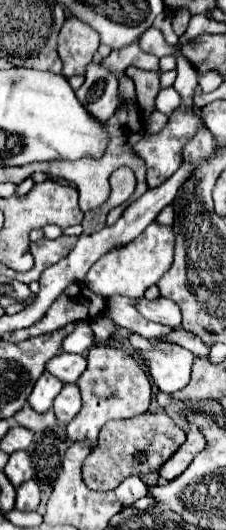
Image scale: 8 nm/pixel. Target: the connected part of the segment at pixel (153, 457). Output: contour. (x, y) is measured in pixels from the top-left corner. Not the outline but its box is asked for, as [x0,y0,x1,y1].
[83,412,185,490]

